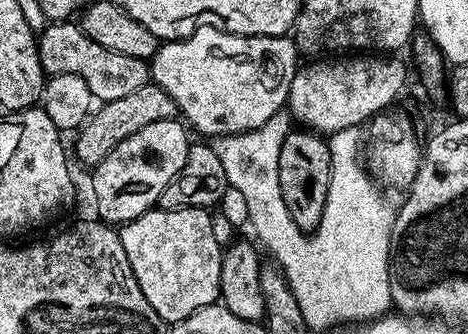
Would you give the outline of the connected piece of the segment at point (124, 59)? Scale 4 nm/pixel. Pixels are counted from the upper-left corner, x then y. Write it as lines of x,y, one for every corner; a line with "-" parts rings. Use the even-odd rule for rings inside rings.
58,20
47,25
46,29
37,35
36,41
40,64
47,75
80,76
80,80
88,84
99,103
120,100
120,96
129,96
136,92
136,88
151,85
149,62
136,60
136,56
123,56
120,52
108,52
108,48
100,48
100,44
96,44
96,40
88,40
81,25
73,21

